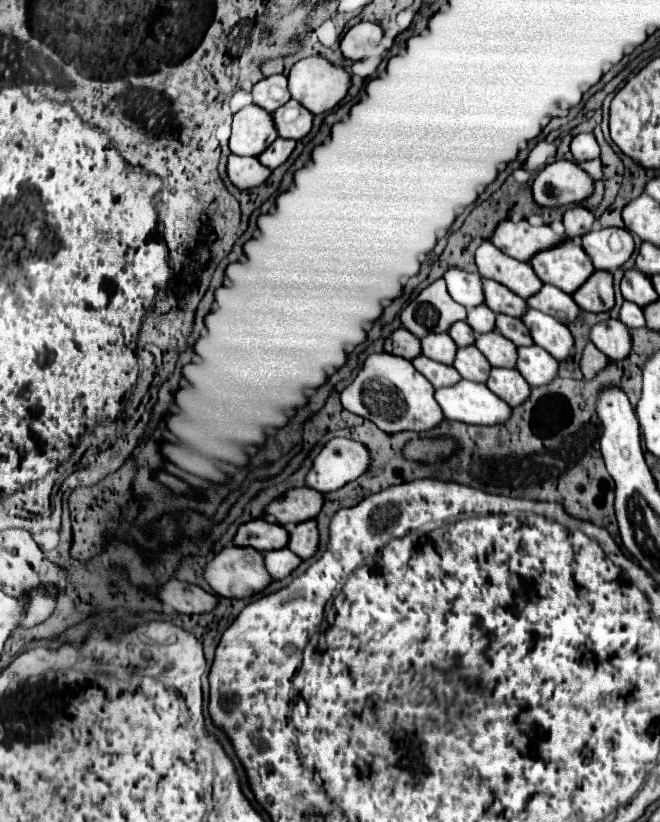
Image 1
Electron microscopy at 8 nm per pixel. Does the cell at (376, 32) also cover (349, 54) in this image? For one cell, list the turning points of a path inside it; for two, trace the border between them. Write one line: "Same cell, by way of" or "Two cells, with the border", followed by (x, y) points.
Same cell, by way of (359, 40)

